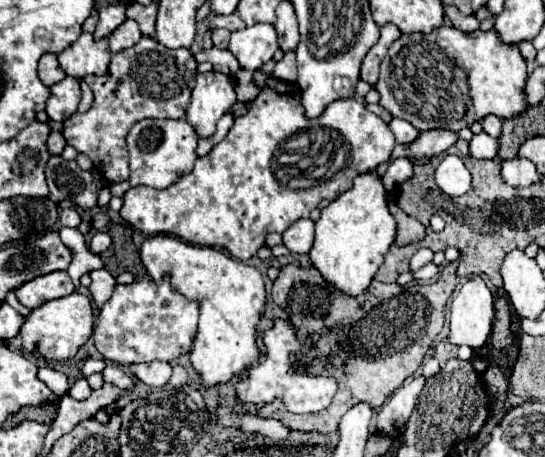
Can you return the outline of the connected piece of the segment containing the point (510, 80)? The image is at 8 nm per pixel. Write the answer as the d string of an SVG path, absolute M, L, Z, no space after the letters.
M443 24L429 34L403 34L399 36L387 52L389 56L381 62L381 76L375 84L377 92L381 94L381 106L389 110L395 118L403 118L411 122L415 128L433 130L433 128L447 128L447 130L461 130L471 126L477 120L483 120L489 114L499 118L511 118L525 110L525 80L527 68L525 60L519 54L515 44L507 44L495 34L495 30L483 32L475 30L471 34L453 28L451 24Z

